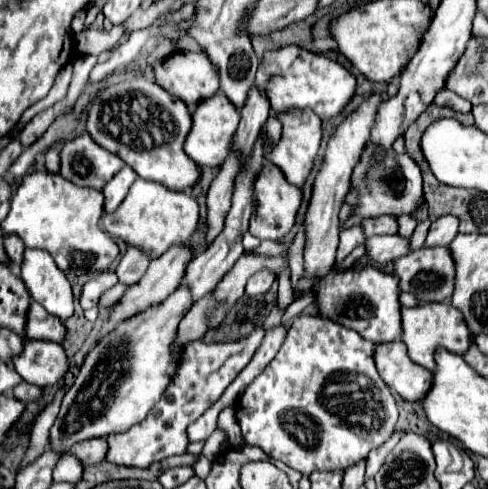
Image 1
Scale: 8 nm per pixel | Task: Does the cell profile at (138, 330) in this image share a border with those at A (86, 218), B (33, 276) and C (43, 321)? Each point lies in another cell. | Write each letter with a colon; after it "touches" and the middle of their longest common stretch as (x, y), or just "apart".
A: apart
B: apart
C: apart

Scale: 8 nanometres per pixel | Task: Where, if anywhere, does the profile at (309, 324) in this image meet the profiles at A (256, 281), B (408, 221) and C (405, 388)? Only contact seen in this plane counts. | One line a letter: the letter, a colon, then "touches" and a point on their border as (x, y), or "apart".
A: apart
B: apart
C: touches (378, 372)

